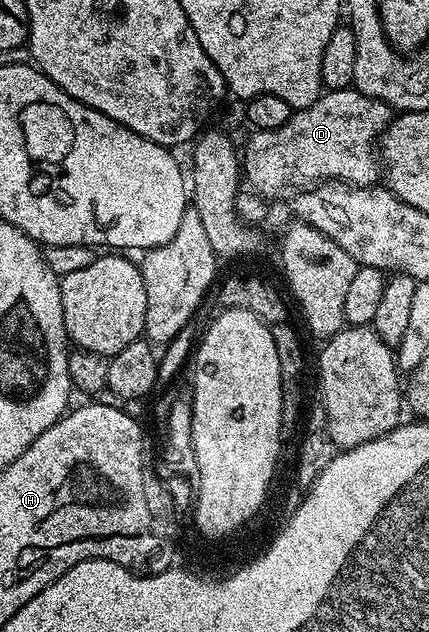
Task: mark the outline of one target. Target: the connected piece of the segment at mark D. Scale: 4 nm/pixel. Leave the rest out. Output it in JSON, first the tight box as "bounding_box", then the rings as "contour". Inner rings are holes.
{"bounding_box":[241,87,392,199],"contour":[[[353,87],[324,92],[309,107],[294,110],[281,127],[250,134],[247,146],[241,149],[242,180],[250,192],[268,199],[286,198],[296,188],[295,181],[304,181],[307,187],[325,181],[341,181],[356,187],[374,186],[381,177],[377,142],[392,116],[390,105],[358,93]]]}

